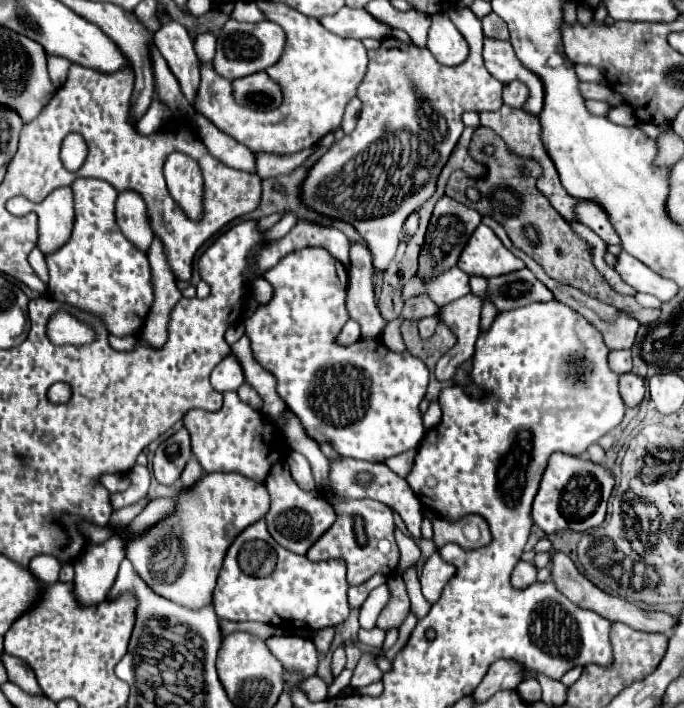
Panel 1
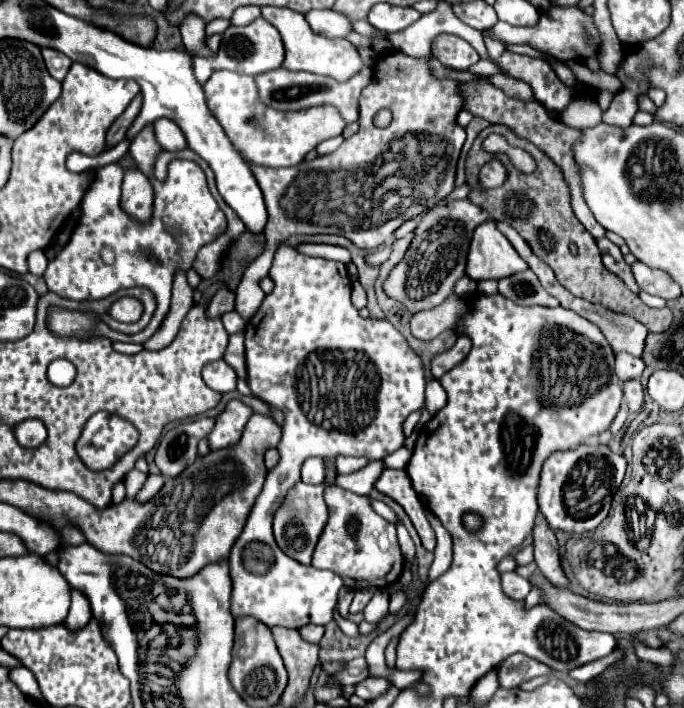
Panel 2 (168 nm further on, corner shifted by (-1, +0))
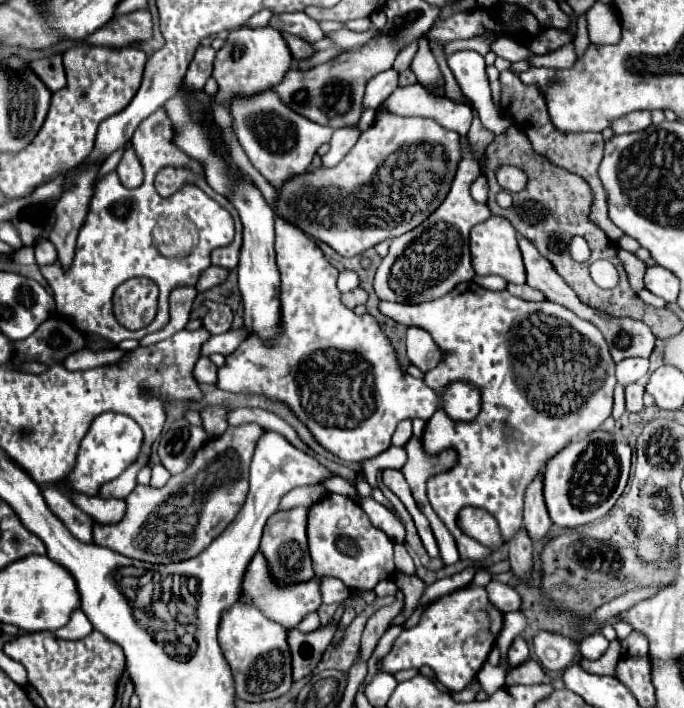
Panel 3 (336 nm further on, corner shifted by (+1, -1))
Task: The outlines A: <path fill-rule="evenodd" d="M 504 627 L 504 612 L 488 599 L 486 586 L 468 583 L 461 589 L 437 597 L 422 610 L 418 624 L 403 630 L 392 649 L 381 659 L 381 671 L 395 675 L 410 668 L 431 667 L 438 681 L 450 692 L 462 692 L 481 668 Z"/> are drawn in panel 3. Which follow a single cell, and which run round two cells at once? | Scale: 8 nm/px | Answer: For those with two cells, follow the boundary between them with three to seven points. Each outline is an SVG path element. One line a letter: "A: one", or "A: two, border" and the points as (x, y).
A: one

